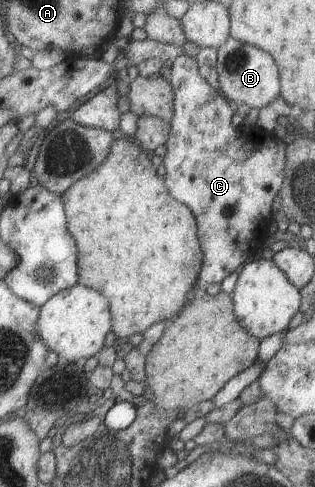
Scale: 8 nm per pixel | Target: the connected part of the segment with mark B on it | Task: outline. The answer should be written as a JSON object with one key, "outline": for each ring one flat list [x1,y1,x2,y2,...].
{"outline":[[231,36,228,37,217,50,217,73,219,89,238,105,244,103,250,108,264,108,280,97,280,72,272,56,260,47,256,48]]}

